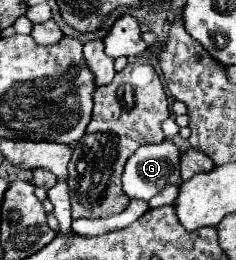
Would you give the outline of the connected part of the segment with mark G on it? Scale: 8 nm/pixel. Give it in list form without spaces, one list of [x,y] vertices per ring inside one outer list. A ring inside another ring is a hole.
[[[165,140],[141,146],[123,170],[123,192],[129,198],[151,200],[165,186],[181,184],[181,150]]]

